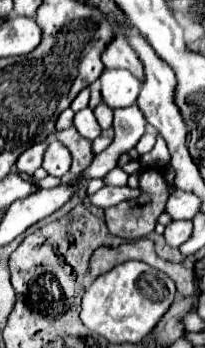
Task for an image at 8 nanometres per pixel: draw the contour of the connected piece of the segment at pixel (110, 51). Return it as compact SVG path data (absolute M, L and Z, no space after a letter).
M123 34L115 36L115 40L105 48L101 60L103 60L105 68L125 68L135 78L139 78L139 82L145 82L143 64L139 60L139 56L135 54L135 50L129 46L129 42L125 40Z

